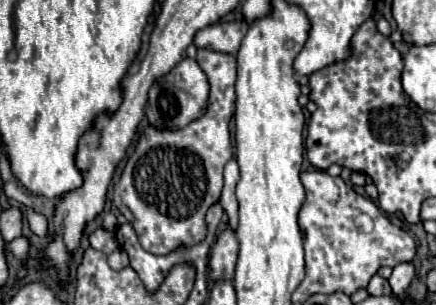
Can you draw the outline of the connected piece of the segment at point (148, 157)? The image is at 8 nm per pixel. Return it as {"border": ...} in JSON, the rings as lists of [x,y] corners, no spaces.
{"border":[[[199,49],[197,63],[211,85],[207,111],[177,131],[143,123],[135,151],[113,185],[113,205],[135,227],[141,245],[155,255],[167,255],[179,245],[195,245],[205,237],[205,213],[219,201],[223,169],[233,157],[229,119],[235,111],[235,57]]]}

